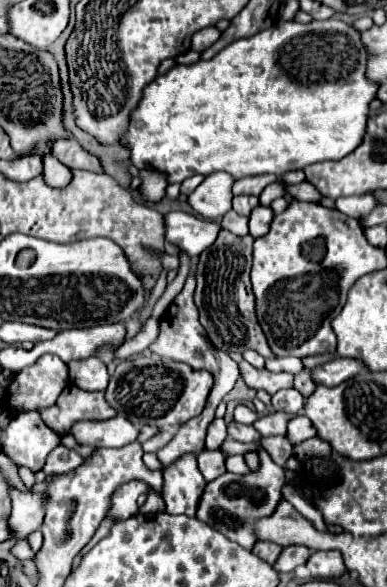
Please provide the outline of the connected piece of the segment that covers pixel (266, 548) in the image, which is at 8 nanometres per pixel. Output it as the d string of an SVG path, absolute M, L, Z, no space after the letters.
M263 540L263 542L259 542L259 544L253 548L253 554L257 554L261 560L265 560L265 562L269 562L269 564L273 566L273 564L275 564L275 560L279 558L281 550L283 550L283 548L281 548L279 544Z

